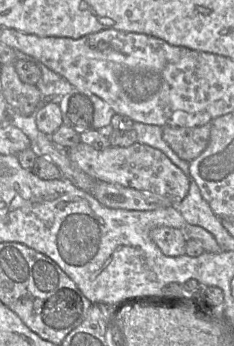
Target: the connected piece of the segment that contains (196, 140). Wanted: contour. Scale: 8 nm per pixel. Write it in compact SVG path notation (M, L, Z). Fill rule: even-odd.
M211 122L197 127L164 126L163 139L182 160L190 163L208 146Z

